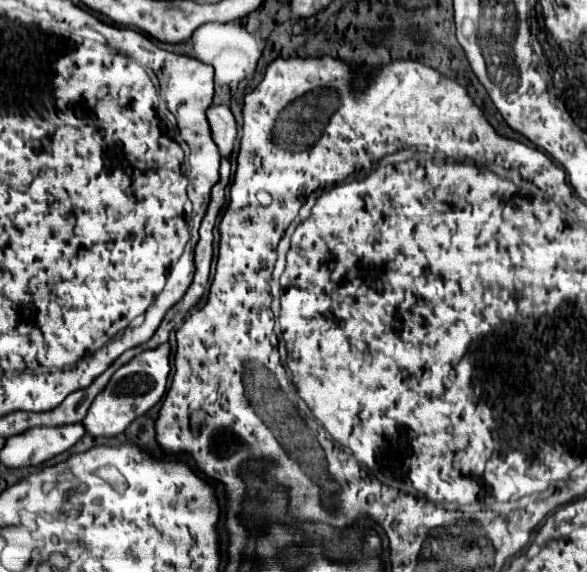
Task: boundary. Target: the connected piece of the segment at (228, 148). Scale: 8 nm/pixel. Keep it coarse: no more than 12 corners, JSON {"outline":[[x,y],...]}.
{"outline":[[212,104],[212,138],[226,156],[238,134],[236,118],[224,104]]}

